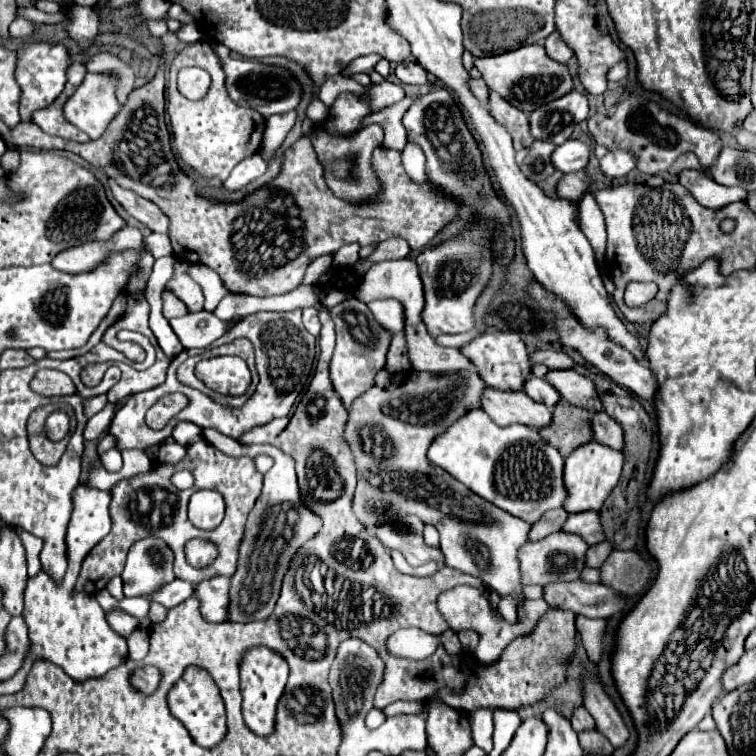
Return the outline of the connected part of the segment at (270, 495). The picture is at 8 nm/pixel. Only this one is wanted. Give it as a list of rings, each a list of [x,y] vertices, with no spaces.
[[[261,445],[261,453],[275,455],[275,465],[263,477],[263,491],[247,517],[239,545],[237,569],[231,577],[227,609],[227,621],[233,623],[263,621],[271,615],[291,557],[307,539],[313,537],[319,525],[317,517],[307,511],[299,499],[295,461],[273,445]]]

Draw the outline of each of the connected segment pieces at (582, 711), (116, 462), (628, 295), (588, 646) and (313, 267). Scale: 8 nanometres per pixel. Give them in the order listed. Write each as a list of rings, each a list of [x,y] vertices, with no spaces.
[[[577,707],[577,709],[573,711],[571,725],[573,725],[573,729],[579,733],[579,731],[583,731],[583,729],[595,727],[595,721],[593,721],[593,717],[587,713],[587,709],[585,709],[585,707]]]
[[[111,449],[111,451],[103,453],[101,463],[107,471],[119,471],[123,467],[123,459],[121,459],[121,453],[117,449]]]
[[[633,283],[633,285],[627,285],[627,291],[625,291],[625,303],[629,307],[639,307],[639,305],[645,305],[647,301],[651,301],[653,297],[657,295],[657,285],[639,285],[639,283]]]
[[[579,617],[579,633],[581,633],[581,641],[583,647],[589,655],[589,659],[593,663],[599,661],[601,657],[601,637],[605,631],[605,621],[603,619],[587,619],[587,617]]]
[[[321,255],[317,259],[311,261],[311,265],[307,267],[305,271],[305,277],[303,277],[303,285],[311,285],[321,273],[325,273],[327,269],[331,269],[331,255]]]

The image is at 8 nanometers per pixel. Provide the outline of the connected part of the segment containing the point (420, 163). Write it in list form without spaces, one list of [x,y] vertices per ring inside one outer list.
[[[408,142],[403,149],[403,165],[405,165],[405,169],[413,181],[425,181],[427,179],[425,163],[427,163],[427,159],[425,159],[425,153],[421,151],[421,147]]]

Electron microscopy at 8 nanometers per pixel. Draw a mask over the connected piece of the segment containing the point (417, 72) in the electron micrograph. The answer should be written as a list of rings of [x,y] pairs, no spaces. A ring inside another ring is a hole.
[[[415,59],[399,63],[395,75],[397,75],[397,79],[401,83],[409,83],[409,85],[425,85],[425,83],[429,83],[427,71]]]

